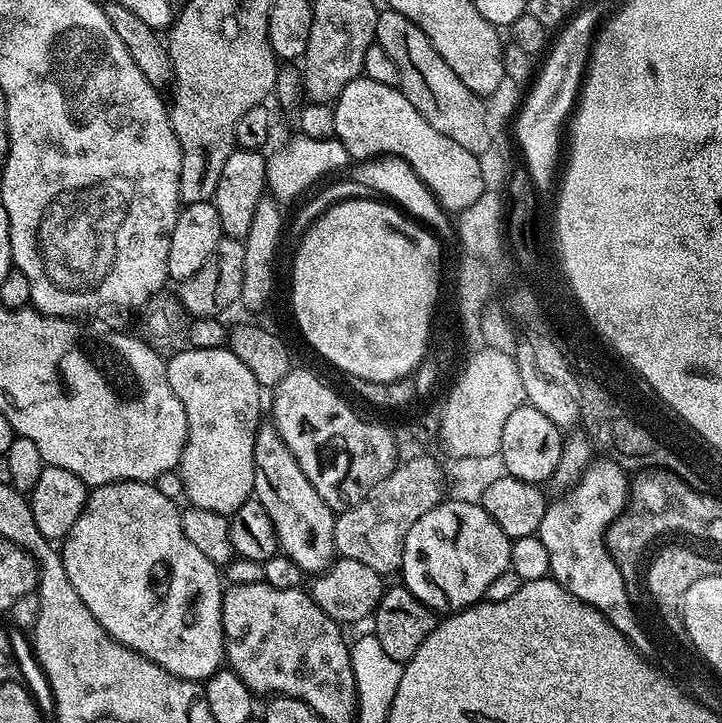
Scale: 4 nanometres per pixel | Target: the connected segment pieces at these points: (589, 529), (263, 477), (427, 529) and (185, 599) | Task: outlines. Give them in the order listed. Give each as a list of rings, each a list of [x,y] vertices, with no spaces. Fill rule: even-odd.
[[[593,459],[588,468],[563,494],[551,501],[540,523],[538,533],[550,558],[548,571],[574,598],[594,606],[637,649],[645,646],[644,636],[637,631],[633,617],[637,609],[633,597],[625,588],[622,574],[604,543],[607,528],[625,508],[629,499],[629,477],[615,459]]]
[[[261,426],[256,430],[252,491],[257,502],[266,509],[266,514],[270,514],[270,522],[274,522],[279,551],[289,556],[301,573],[323,572],[337,555],[334,542],[337,513],[326,506],[318,490],[310,486],[310,478],[302,474],[302,468],[280,441],[275,427]]]
[[[445,498],[438,506],[434,506],[434,510],[422,514],[422,518],[418,518],[414,526],[410,526],[410,534],[406,534],[404,539],[399,571],[404,572],[403,587],[408,588],[414,598],[421,600],[437,614],[451,614],[481,603],[486,594],[486,586],[490,586],[490,582],[494,582],[498,574],[509,571],[511,563],[512,541],[506,534],[502,534],[498,522],[494,522],[494,518],[486,514],[482,505]]]
[[[119,480],[116,484],[104,484],[101,488],[94,488],[89,491],[88,501],[84,503],[82,514],[78,514],[78,522],[68,531],[67,536],[62,541],[62,563],[64,573],[70,578],[74,590],[78,590],[78,598],[86,602],[86,610],[98,618],[98,622],[116,639],[122,642],[127,648],[132,648],[138,654],[150,658],[158,666],[170,670],[178,678],[186,678],[203,682],[215,672],[221,671],[224,655],[224,631],[222,630],[222,572],[206,554],[201,554],[182,534],[182,522],[180,521],[181,509],[176,508],[176,504],[152,482],[143,480]]]

